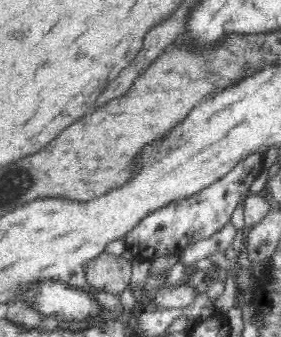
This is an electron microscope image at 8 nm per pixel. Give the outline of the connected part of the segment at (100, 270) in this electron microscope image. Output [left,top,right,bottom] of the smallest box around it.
[86,252,132,295]

